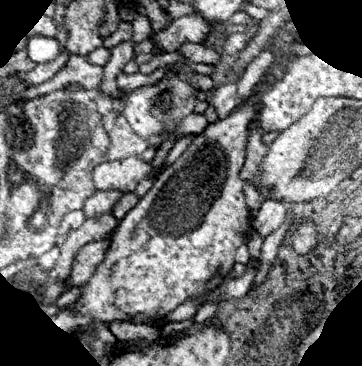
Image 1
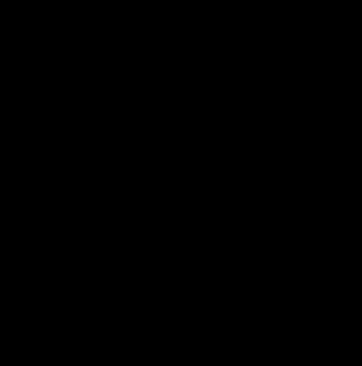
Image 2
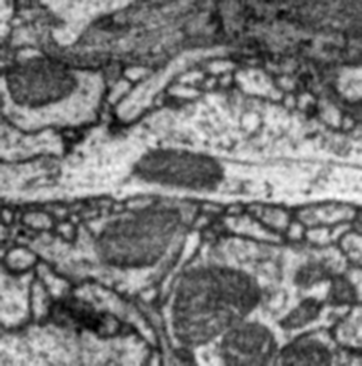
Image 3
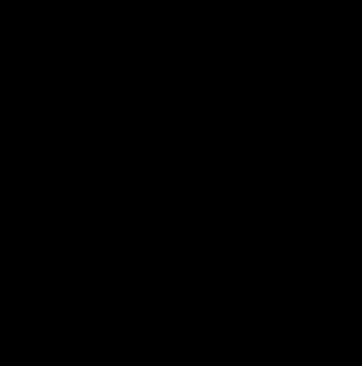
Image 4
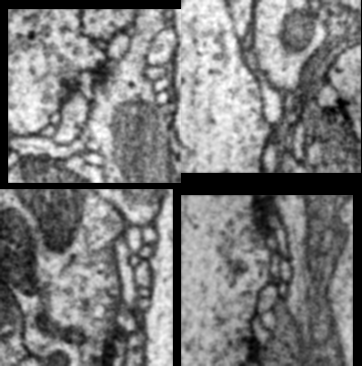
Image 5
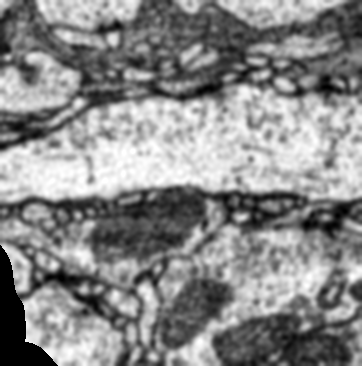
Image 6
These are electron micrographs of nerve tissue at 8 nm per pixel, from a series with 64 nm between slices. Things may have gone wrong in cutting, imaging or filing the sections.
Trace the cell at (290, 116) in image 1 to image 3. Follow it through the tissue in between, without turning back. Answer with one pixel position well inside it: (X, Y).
(4, 142)

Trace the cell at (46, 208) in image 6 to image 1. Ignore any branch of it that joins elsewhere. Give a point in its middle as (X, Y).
(234, 43)

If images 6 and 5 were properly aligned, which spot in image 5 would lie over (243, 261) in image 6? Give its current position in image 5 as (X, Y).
(91, 245)

